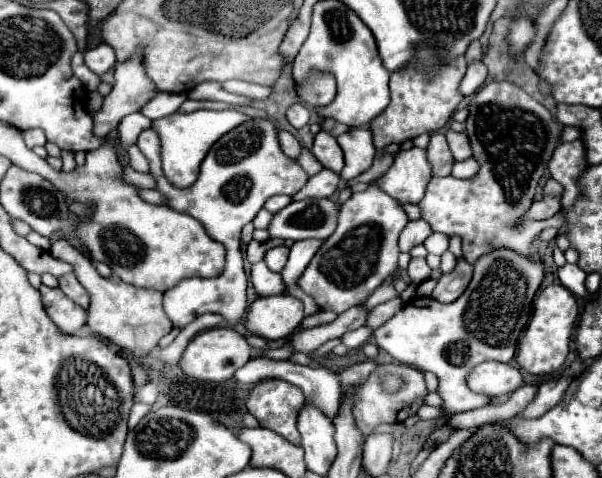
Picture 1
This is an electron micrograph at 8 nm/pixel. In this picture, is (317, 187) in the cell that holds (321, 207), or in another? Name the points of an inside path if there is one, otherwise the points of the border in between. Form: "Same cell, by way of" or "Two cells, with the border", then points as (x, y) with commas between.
Two cells, with the border (292, 201), (300, 202), (302, 199), (310, 197), (330, 198)

